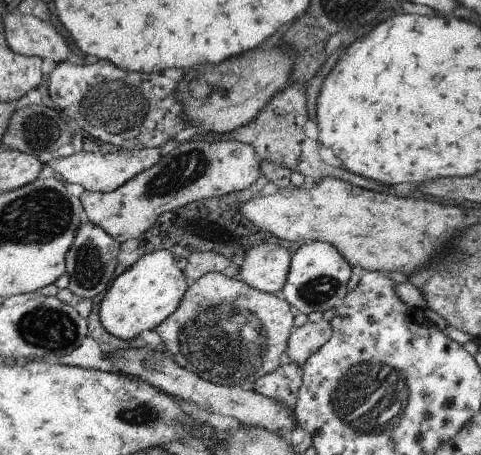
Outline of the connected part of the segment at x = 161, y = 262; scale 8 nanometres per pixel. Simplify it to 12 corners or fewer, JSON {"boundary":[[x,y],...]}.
{"boundary":[[168,250],[124,268],[100,324],[130,340],[158,328],[188,282]]}

